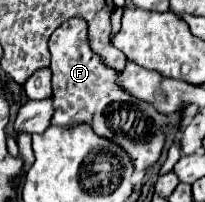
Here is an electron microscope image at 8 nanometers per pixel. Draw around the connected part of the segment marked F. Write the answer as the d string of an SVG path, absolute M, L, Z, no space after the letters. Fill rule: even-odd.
M70 18L50 38L52 38L52 96L50 96L50 100L54 106L50 124L56 124L56 126L72 126L74 122L90 124L98 136L118 144L130 156L134 172L146 170L152 164L156 164L156 160L160 158L160 152L164 148L164 140L166 140L164 130L168 126L168 116L160 114L154 108L154 104L132 96L118 84L118 78L122 72L116 72L114 68L106 66L104 60L96 52L92 52L90 42L88 42L88 22L86 20Z

